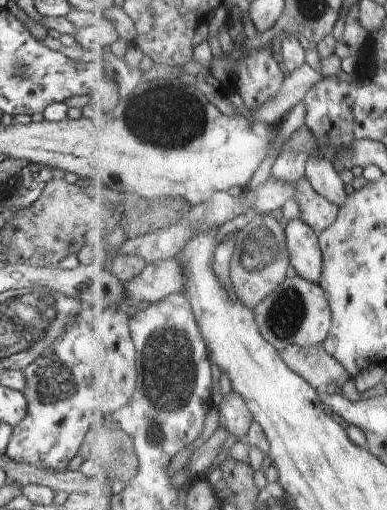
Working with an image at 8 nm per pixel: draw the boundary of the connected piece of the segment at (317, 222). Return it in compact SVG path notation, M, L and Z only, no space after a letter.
M305 176L298 183L295 200L301 208L301 218L319 232L326 231L340 217L342 206L321 194Z

